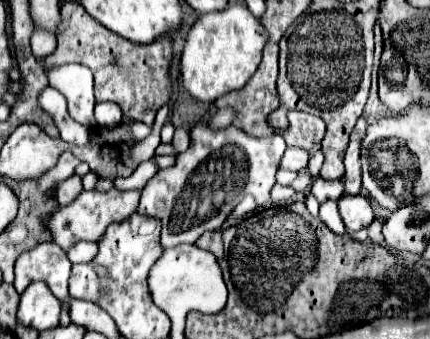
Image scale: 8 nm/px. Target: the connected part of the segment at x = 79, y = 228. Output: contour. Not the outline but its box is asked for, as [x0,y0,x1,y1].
[47,189,139,253]

